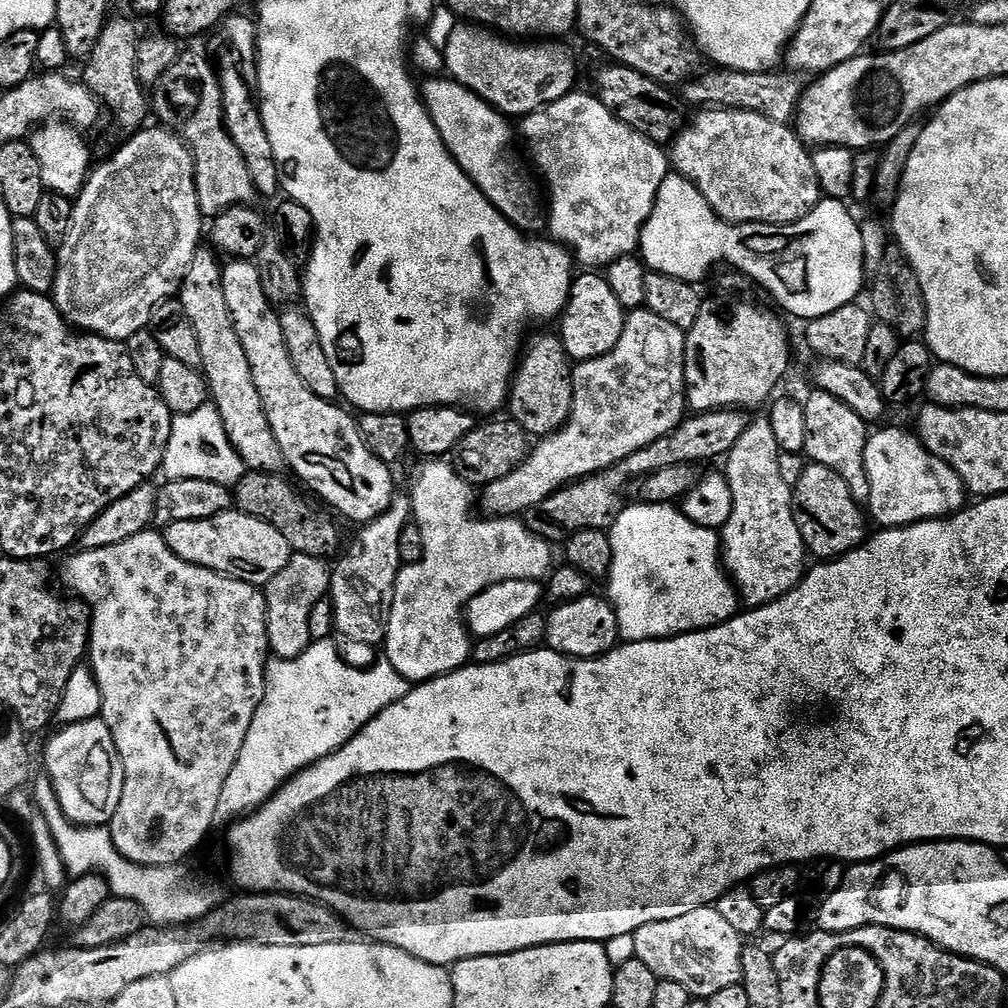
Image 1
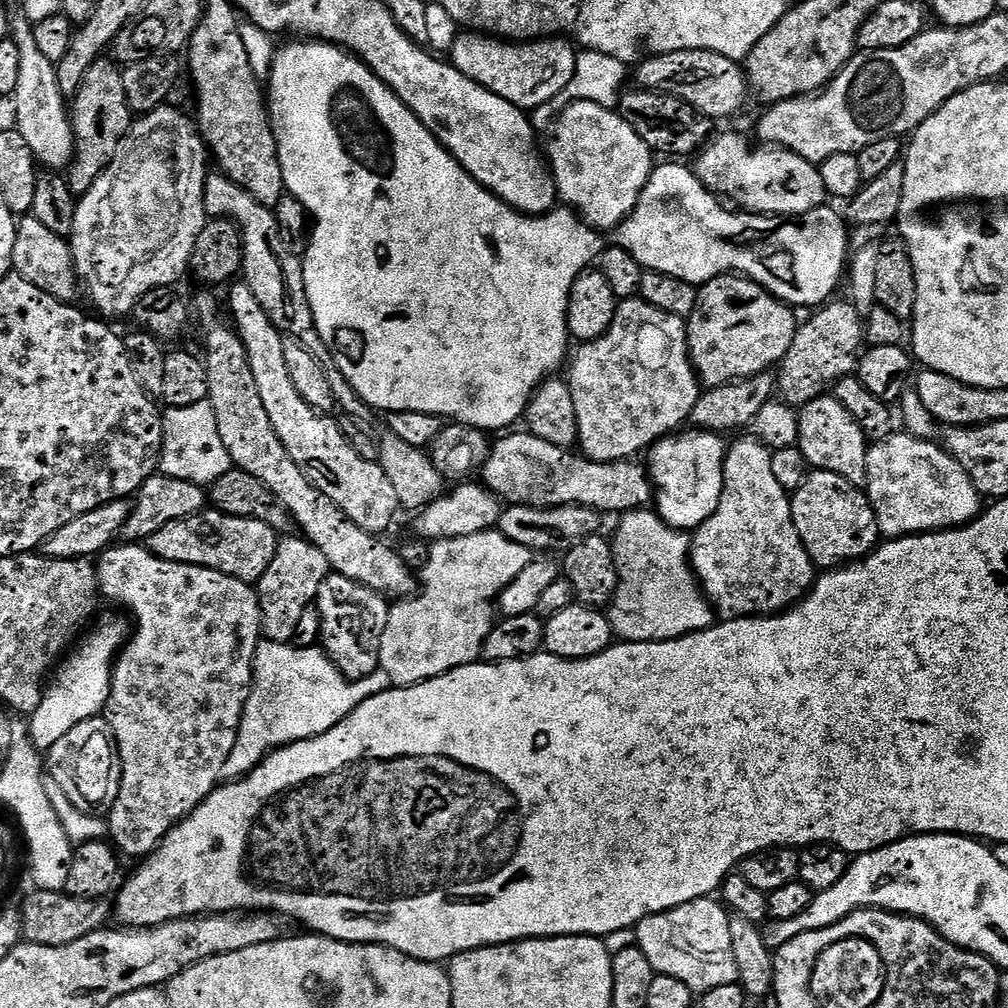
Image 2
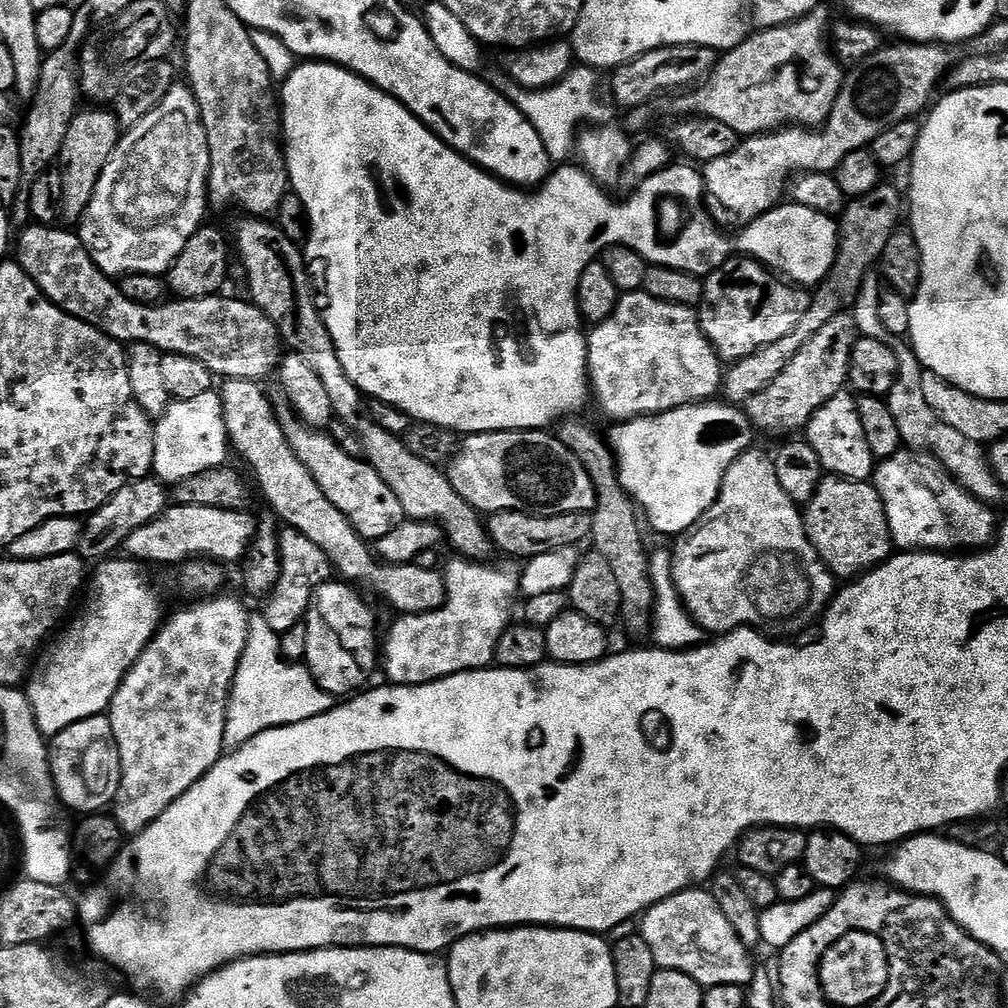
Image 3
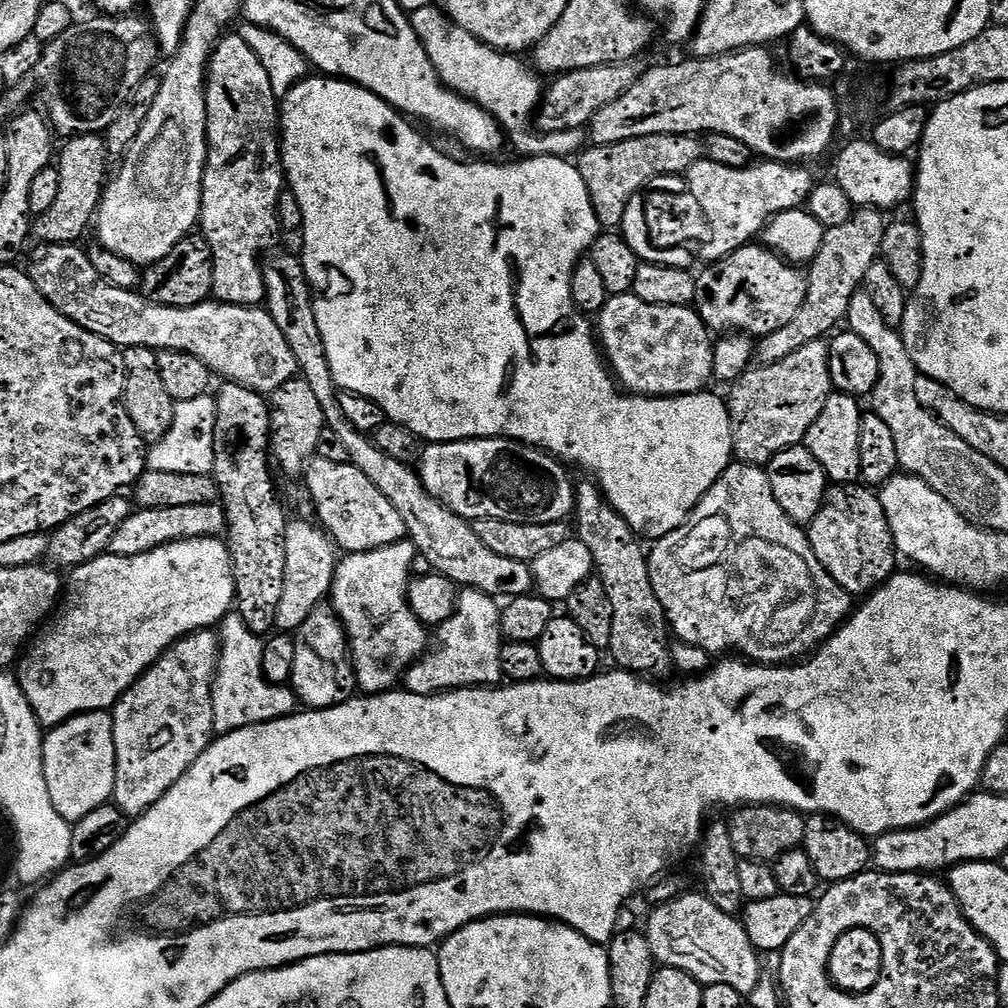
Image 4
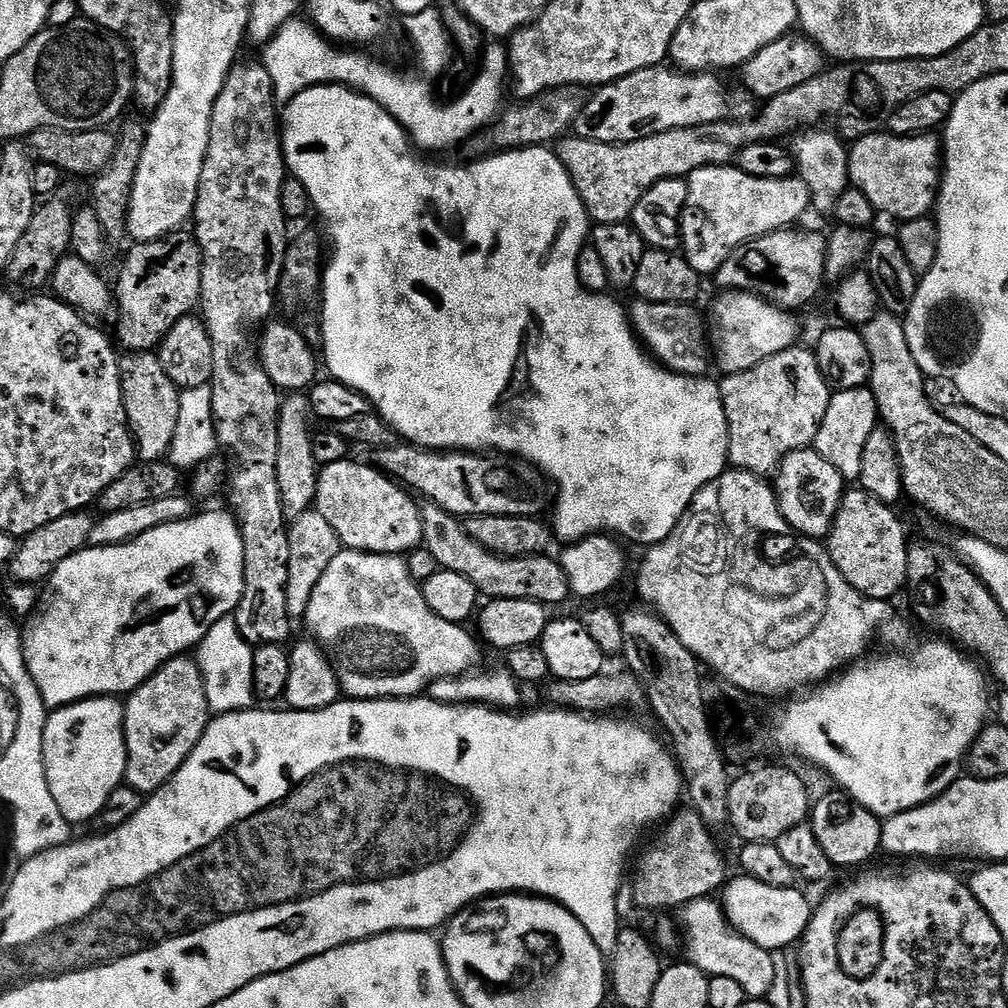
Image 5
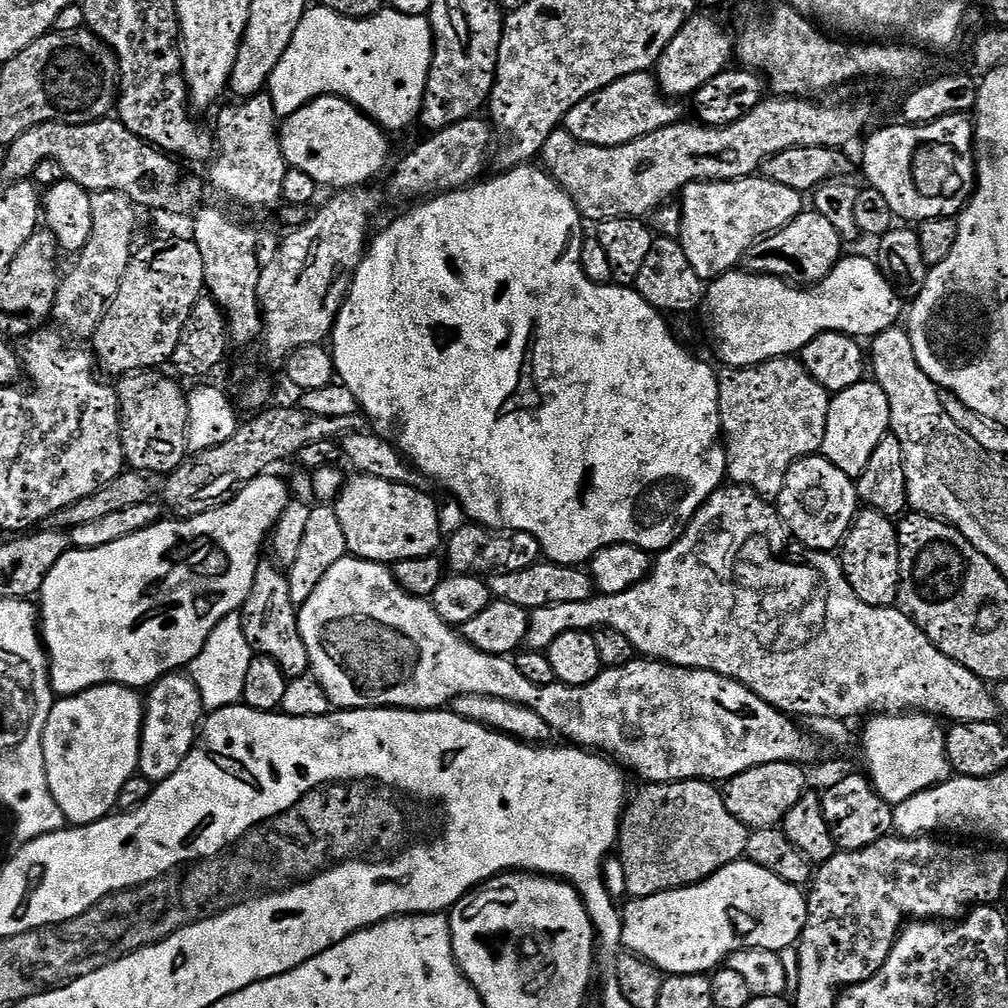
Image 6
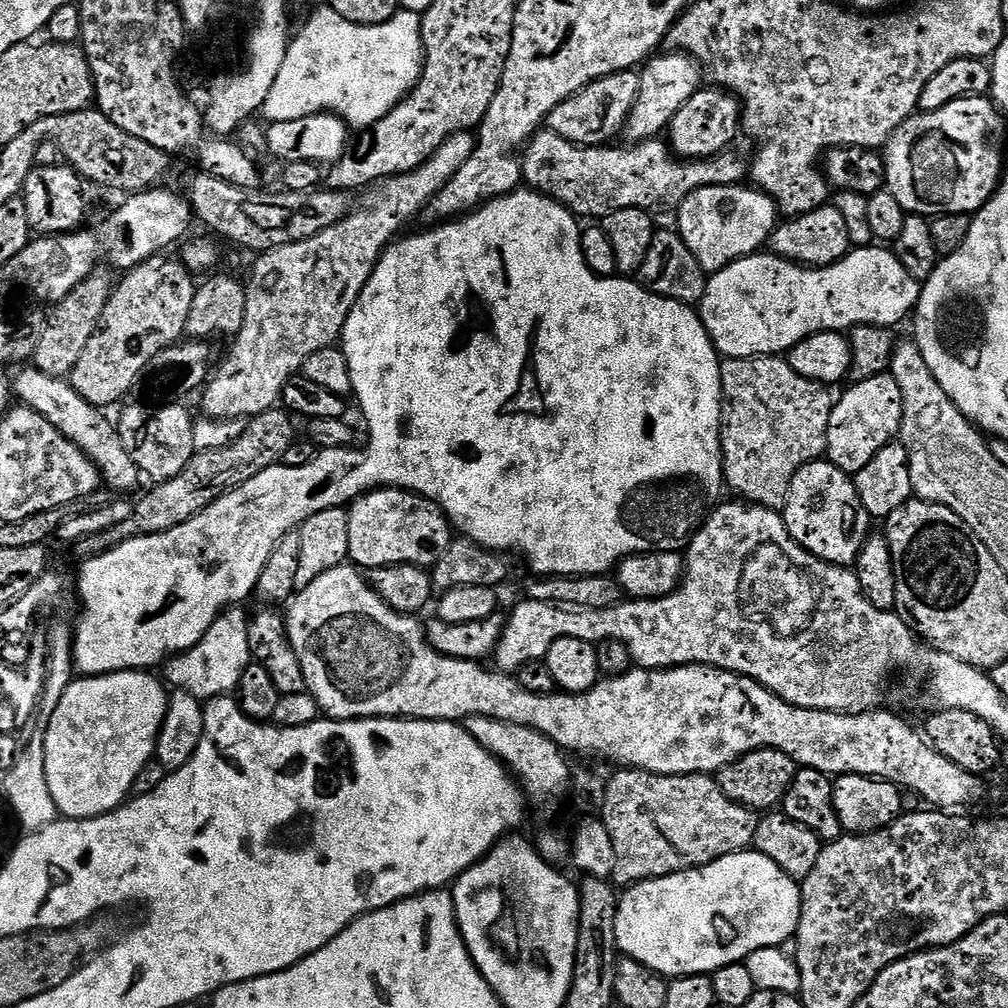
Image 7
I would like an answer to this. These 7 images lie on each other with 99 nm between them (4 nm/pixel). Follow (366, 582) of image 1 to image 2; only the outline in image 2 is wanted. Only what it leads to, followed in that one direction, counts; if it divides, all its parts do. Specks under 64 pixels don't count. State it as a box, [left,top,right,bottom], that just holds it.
[314,574,389,680]

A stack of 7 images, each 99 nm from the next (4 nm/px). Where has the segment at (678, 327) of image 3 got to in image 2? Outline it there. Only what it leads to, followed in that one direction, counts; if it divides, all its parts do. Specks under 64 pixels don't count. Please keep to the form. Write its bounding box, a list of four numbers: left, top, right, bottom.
[566,297,702,464]

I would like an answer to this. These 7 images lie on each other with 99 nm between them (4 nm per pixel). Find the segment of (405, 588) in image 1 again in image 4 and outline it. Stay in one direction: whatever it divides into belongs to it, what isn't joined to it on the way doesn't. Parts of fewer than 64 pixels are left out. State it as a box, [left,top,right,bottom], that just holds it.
[402,588,506,696]

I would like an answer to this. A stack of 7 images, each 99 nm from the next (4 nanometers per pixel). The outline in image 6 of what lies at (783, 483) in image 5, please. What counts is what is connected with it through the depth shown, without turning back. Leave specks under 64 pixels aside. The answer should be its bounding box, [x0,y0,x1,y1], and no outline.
[778,455,860,553]

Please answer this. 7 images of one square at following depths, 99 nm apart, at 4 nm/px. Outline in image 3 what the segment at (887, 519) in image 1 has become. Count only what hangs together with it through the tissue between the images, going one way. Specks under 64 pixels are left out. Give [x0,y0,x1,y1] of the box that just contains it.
[874,450,998,552]

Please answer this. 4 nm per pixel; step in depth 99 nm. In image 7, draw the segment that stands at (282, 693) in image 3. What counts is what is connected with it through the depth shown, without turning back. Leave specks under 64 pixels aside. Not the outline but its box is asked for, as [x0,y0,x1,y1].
[162,606,253,702]

